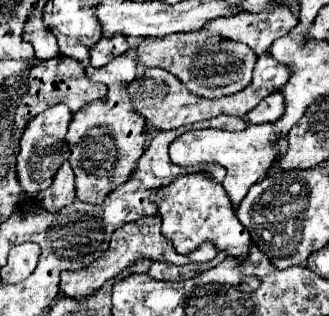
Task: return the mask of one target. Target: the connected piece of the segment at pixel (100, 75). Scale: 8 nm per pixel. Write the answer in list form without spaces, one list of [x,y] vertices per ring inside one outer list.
[[[119,56],[105,68],[87,68],[89,80],[103,82],[109,92],[103,100],[95,100],[83,106],[71,120],[67,140],[71,148],[69,162],[75,170],[77,200],[89,204],[103,204],[103,200],[121,184],[129,180],[137,168],[137,160],[145,152],[147,126],[145,118],[133,108],[127,94],[127,86],[137,78],[137,60],[131,56]]]

